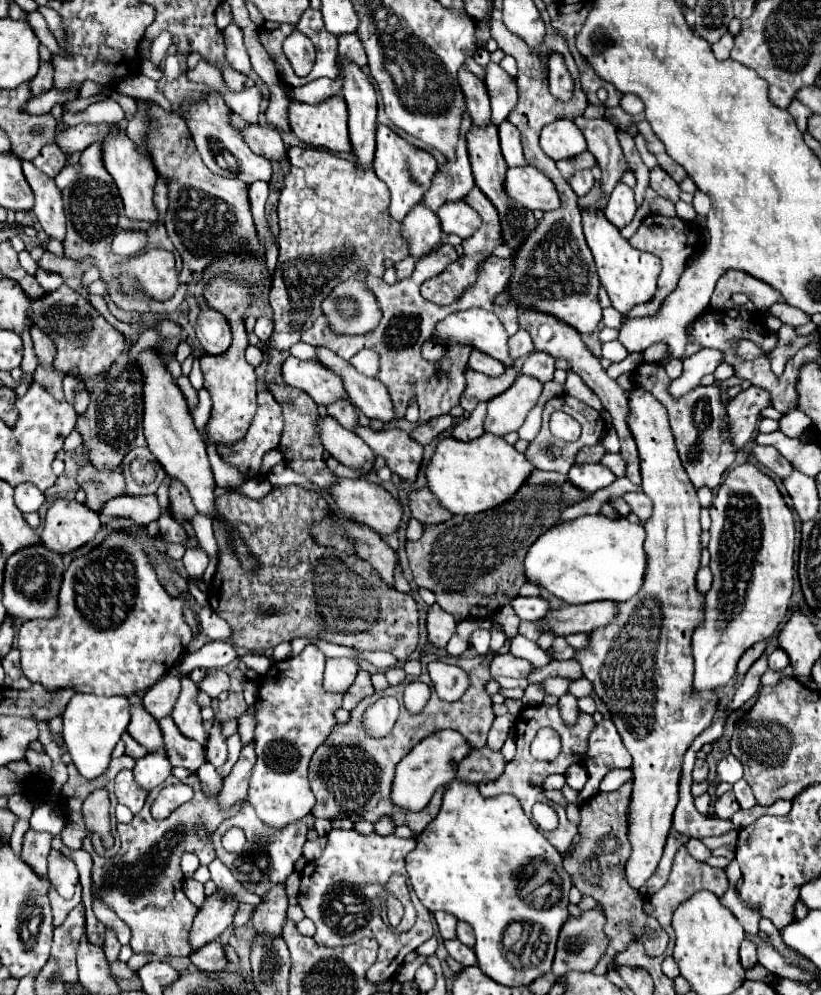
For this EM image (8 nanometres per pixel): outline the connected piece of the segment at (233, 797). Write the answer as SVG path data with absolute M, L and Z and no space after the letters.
M251 741L249 745L245 745L241 749L239 761L233 765L231 773L223 781L223 789L221 789L221 797L219 797L219 803L221 803L223 809L227 809L233 803L247 797L247 787L249 787L249 777L251 777L251 771L253 771L253 761L255 761L255 753L253 753L253 741Z

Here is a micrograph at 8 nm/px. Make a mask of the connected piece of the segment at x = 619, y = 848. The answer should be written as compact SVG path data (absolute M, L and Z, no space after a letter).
M625 783L617 791L611 793L595 793L591 799L581 803L581 823L579 823L579 843L575 845L573 853L565 857L563 867L571 875L573 885L583 893L593 897L607 915L605 933L609 937L609 947L593 973L605 975L613 957L619 951L625 951L629 943L641 941L645 953L651 957L659 957L667 949L669 935L661 929L655 917L649 917L643 909L643 895L629 887L625 879L625 861L631 853L631 845L627 841L627 825L625 825L625 811L629 807L631 783Z

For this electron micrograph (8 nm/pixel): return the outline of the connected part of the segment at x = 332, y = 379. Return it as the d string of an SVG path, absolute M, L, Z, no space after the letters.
M287 357L281 365L281 373L287 385L307 391L319 405L329 405L335 399L347 397L341 379L319 361L301 361L297 357Z

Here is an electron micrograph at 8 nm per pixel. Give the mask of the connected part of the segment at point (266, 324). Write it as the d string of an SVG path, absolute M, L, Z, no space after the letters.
M259 317L257 323L255 323L255 333L257 333L257 337L259 337L261 341L267 341L269 335L271 335L271 331L273 331L273 321L271 321L269 317Z

